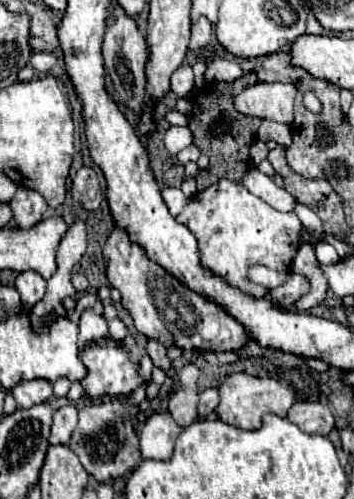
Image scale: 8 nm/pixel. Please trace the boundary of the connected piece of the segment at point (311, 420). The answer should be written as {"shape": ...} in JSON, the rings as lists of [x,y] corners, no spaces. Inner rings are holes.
{"shape":[[[299,401],[289,409],[287,419],[309,435],[327,437],[335,429],[335,419],[329,407],[315,401]]]}

